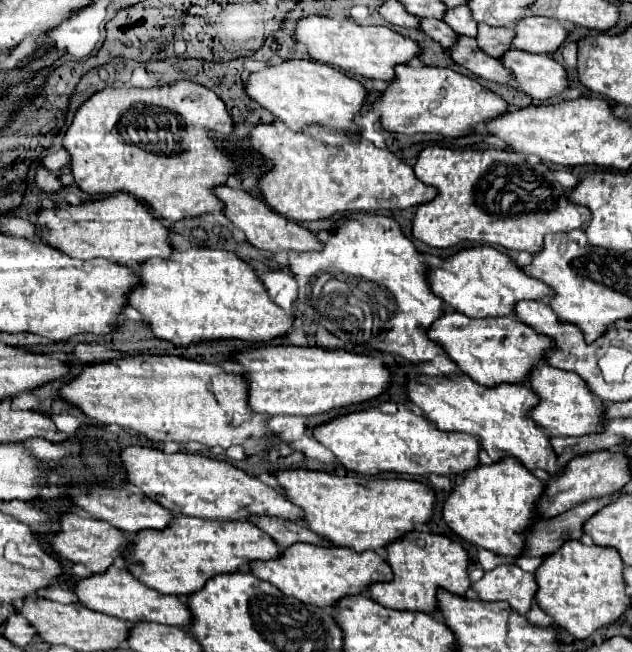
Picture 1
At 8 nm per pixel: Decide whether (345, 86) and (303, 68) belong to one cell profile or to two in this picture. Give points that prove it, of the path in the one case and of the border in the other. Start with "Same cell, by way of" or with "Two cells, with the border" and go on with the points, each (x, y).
Same cell, by way of (330, 86)

